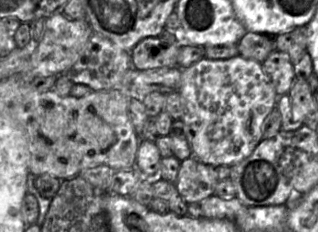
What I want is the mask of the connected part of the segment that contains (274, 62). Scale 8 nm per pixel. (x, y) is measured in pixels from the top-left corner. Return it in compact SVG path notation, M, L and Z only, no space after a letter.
M277 50L271 52L265 61L262 62L262 68L278 97L288 94L296 77L294 64L288 54Z

